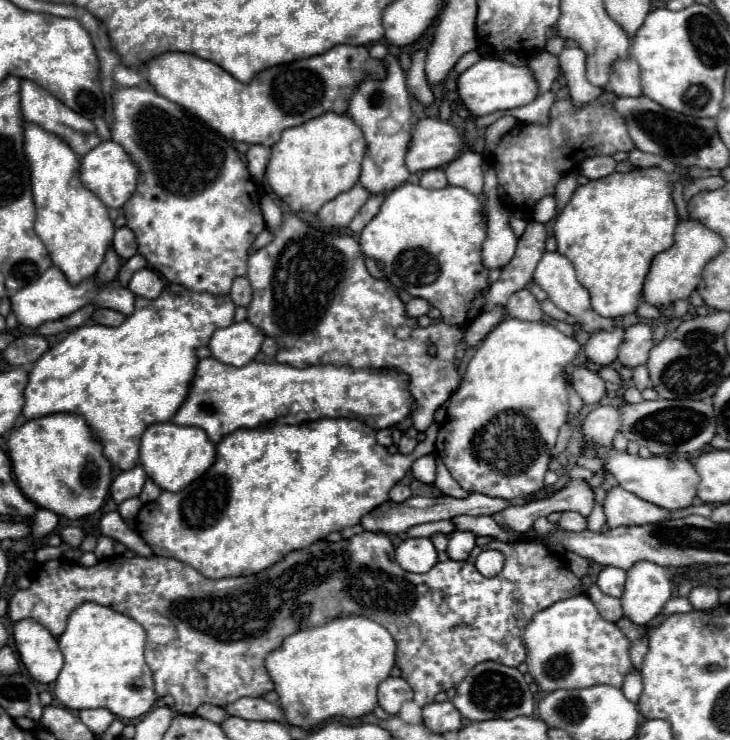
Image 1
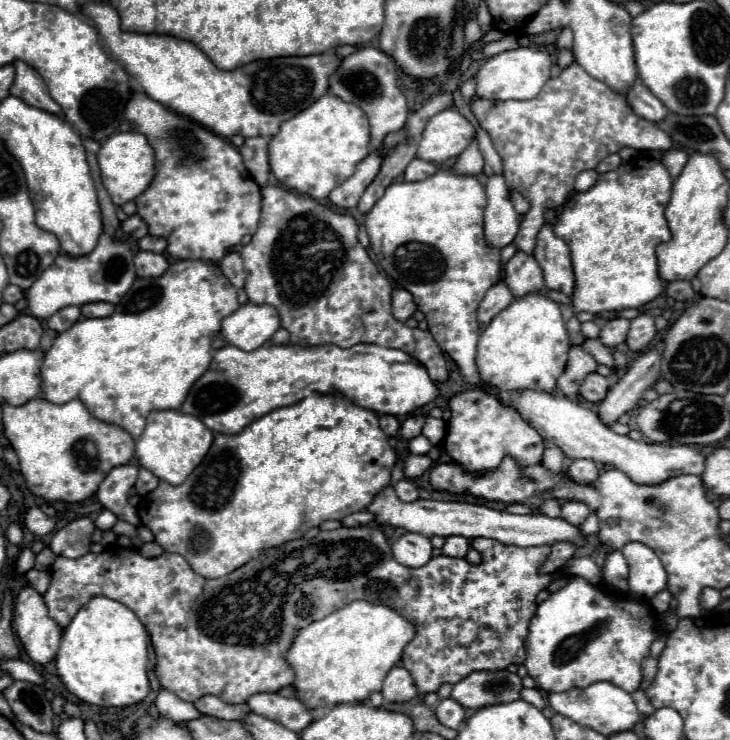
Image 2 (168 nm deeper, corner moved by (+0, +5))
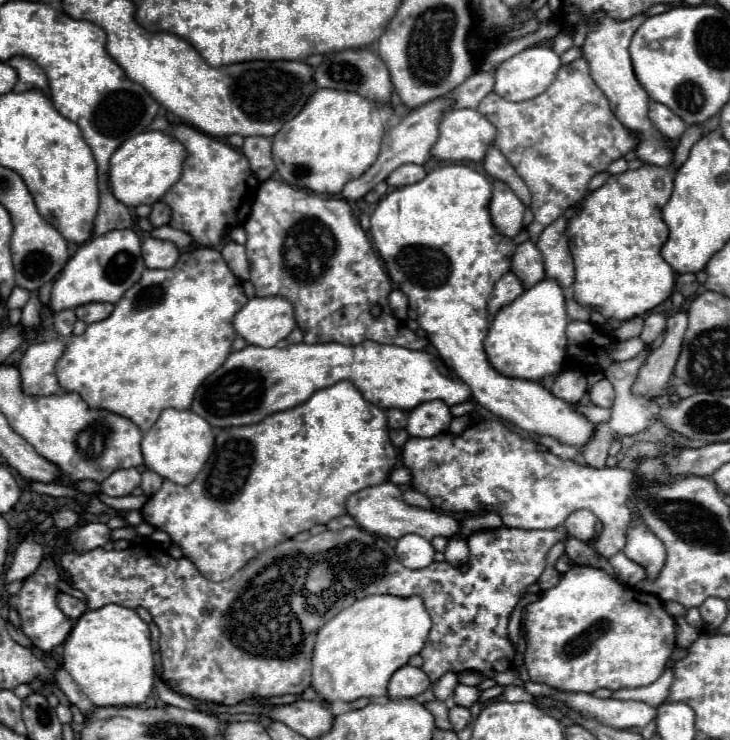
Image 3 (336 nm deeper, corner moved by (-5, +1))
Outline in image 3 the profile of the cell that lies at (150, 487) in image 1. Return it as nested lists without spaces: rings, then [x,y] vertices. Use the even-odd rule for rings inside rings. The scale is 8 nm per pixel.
[[[143,471],[143,479],[141,479],[141,489],[147,497],[151,497],[153,493],[157,493],[163,485],[163,479],[155,473],[155,471]]]

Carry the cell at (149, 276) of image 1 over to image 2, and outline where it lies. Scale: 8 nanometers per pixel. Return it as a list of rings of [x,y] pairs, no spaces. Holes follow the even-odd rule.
[[[138,251],[136,257],[134,257],[134,265],[136,265],[136,275],[138,277],[158,277],[168,269],[170,261],[162,253]]]

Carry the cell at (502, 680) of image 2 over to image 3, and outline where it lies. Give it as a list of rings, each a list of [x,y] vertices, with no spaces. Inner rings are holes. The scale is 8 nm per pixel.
[[[459,683],[453,693],[453,703],[461,705],[461,707],[471,707],[479,699],[479,695],[481,695],[479,687],[469,687],[469,685]]]

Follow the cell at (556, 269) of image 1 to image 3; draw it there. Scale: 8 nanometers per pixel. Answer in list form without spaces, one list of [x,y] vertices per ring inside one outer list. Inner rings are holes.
[[[559,217],[541,233],[537,249],[545,261],[545,277],[557,281],[561,287],[571,287],[575,279],[573,257],[569,251],[569,237],[565,235],[567,219]]]

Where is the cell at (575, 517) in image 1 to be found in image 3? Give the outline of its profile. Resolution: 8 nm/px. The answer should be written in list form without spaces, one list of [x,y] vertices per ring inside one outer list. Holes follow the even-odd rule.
[[[581,509],[567,517],[565,529],[571,537],[577,537],[581,541],[591,541],[595,537],[595,521],[597,521],[597,517],[591,511]]]

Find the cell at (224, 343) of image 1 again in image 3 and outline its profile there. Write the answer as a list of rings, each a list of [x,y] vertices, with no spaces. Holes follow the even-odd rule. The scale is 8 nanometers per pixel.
[[[253,297],[233,317],[233,327],[249,345],[275,347],[295,329],[293,307],[281,297]]]

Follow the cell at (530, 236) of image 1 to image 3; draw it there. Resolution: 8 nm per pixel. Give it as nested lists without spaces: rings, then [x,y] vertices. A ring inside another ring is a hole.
[[[577,59],[569,65],[563,65],[555,77],[555,81],[549,85],[545,93],[541,93],[535,99],[513,103],[507,99],[501,99],[495,93],[489,93],[477,107],[477,111],[489,119],[497,127],[497,135],[493,139],[493,145],[507,157],[507,161],[515,167],[517,175],[525,181],[533,195],[531,211],[535,215],[533,223],[527,227],[531,243],[537,243],[541,231],[551,225],[557,217],[561,217],[571,205],[579,203],[587,193],[587,183],[593,175],[607,171],[609,163],[615,159],[621,159],[627,151],[633,151],[639,145],[639,139],[633,131],[629,131],[611,111],[609,101],[605,93],[595,85],[595,81],[589,75],[589,67],[585,59]]]

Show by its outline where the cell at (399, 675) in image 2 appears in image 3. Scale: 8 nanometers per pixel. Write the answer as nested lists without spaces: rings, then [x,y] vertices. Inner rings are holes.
[[[403,665],[397,669],[389,681],[389,697],[391,699],[413,699],[431,687],[429,677],[411,665]]]

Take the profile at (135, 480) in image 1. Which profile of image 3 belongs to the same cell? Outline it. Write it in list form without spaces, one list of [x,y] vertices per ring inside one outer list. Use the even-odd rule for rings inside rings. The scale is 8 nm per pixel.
[[[119,469],[101,483],[101,493],[109,497],[129,495],[141,483],[141,473],[137,469]]]

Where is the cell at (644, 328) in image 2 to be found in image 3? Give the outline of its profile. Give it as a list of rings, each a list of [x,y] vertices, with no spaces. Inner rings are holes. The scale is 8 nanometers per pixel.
[[[651,313],[651,315],[647,315],[639,339],[641,339],[645,345],[651,345],[651,343],[665,331],[665,323],[667,323],[667,319],[665,319],[661,313]]]

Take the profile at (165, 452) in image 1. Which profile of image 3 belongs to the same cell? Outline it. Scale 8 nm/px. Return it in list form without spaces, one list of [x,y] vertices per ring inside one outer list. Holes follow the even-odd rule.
[[[165,409],[155,425],[143,435],[141,451],[145,459],[145,467],[161,475],[163,479],[169,479],[177,485],[189,485],[195,475],[203,469],[205,461],[209,459],[215,445],[215,431],[193,411],[177,411],[177,409]]]

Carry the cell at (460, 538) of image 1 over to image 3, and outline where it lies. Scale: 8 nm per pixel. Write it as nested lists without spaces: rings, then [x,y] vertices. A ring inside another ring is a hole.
[[[451,539],[445,549],[445,559],[457,567],[465,565],[469,561],[469,547],[465,539]]]

